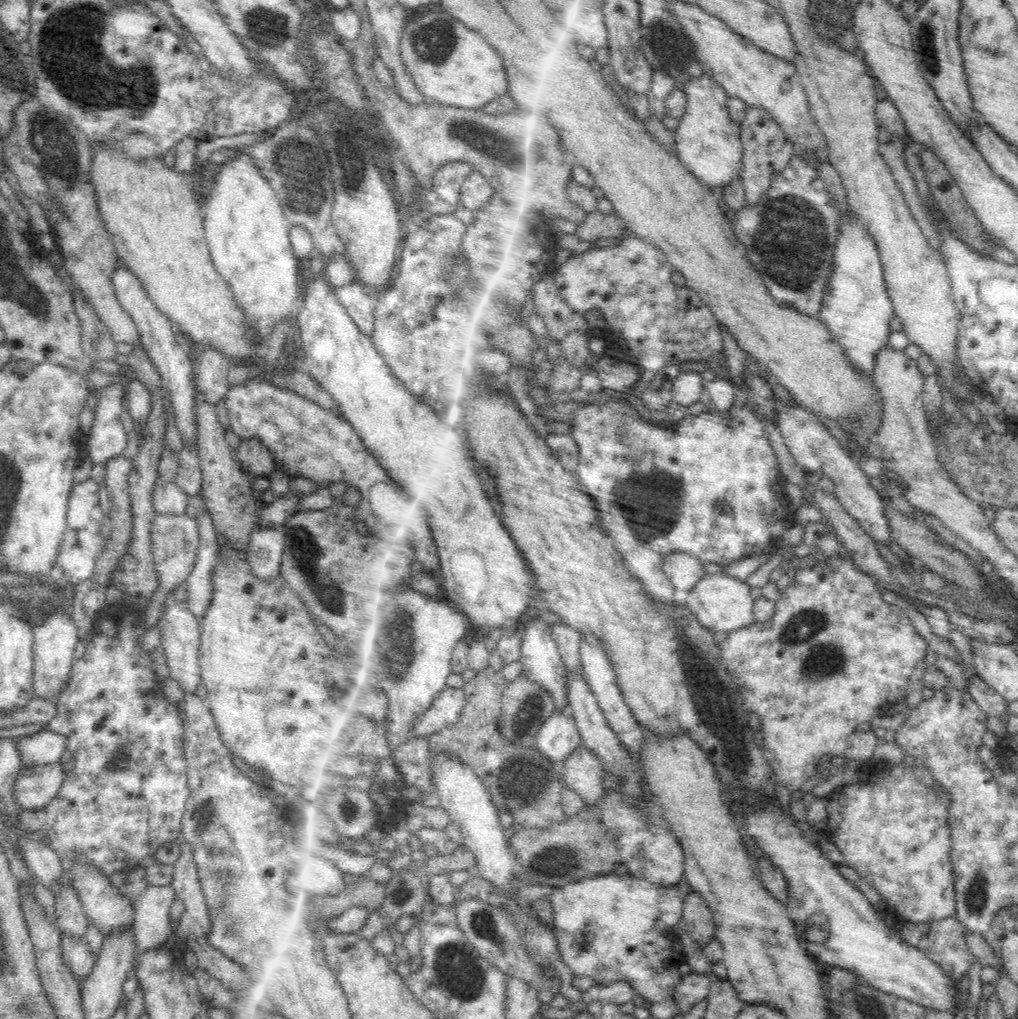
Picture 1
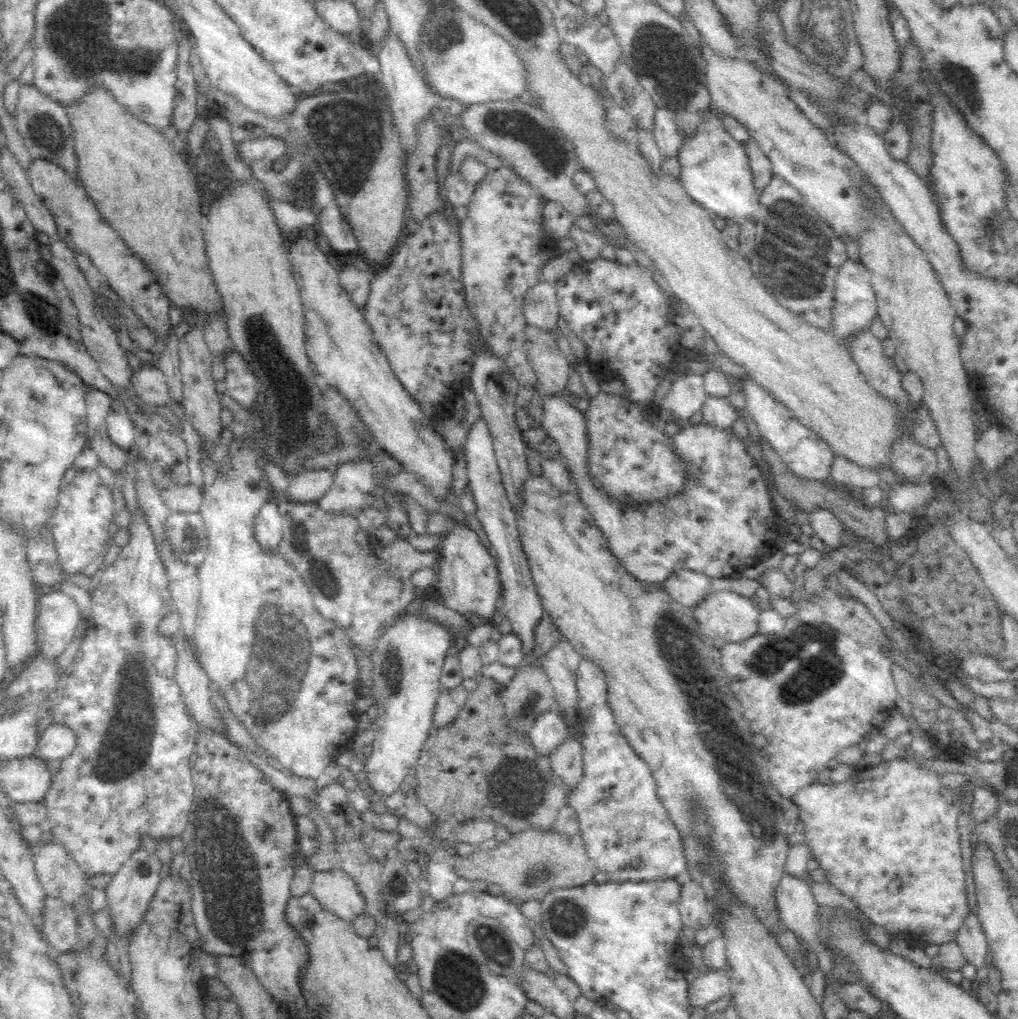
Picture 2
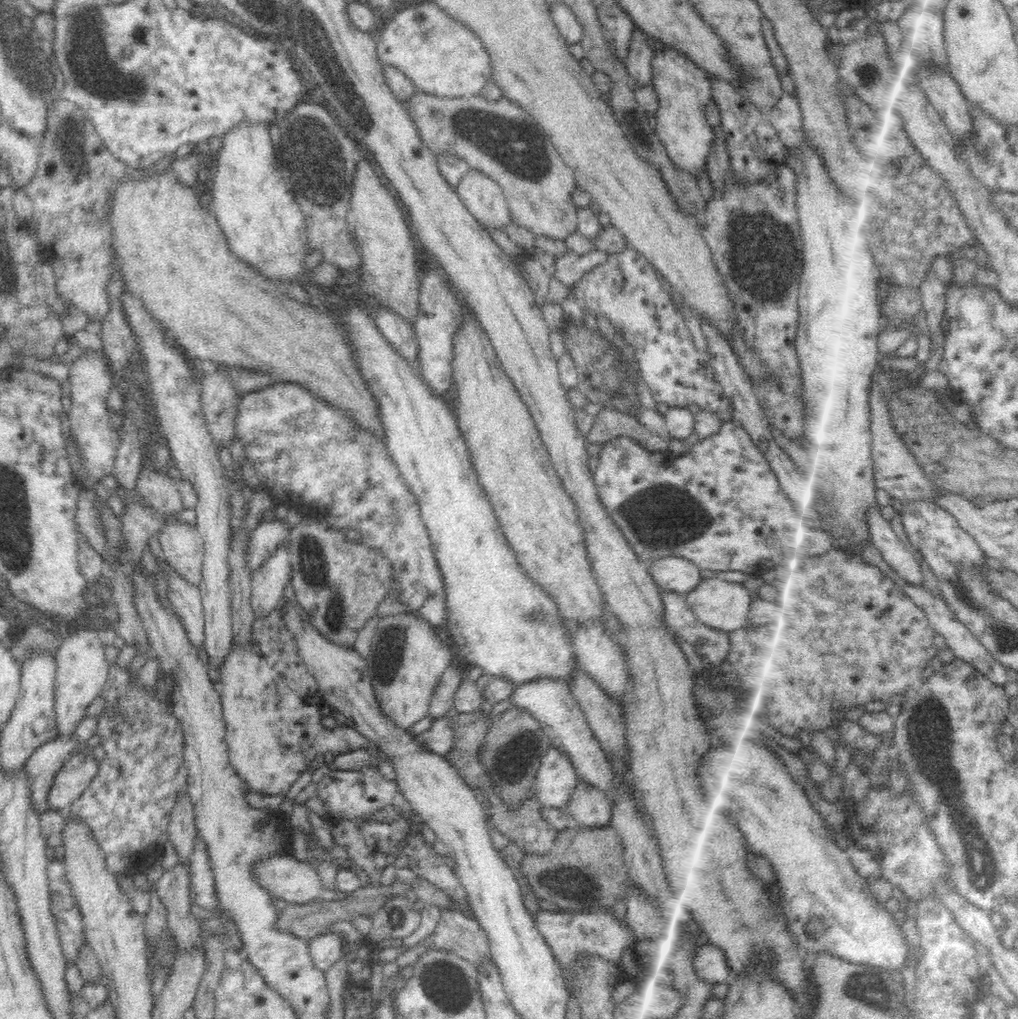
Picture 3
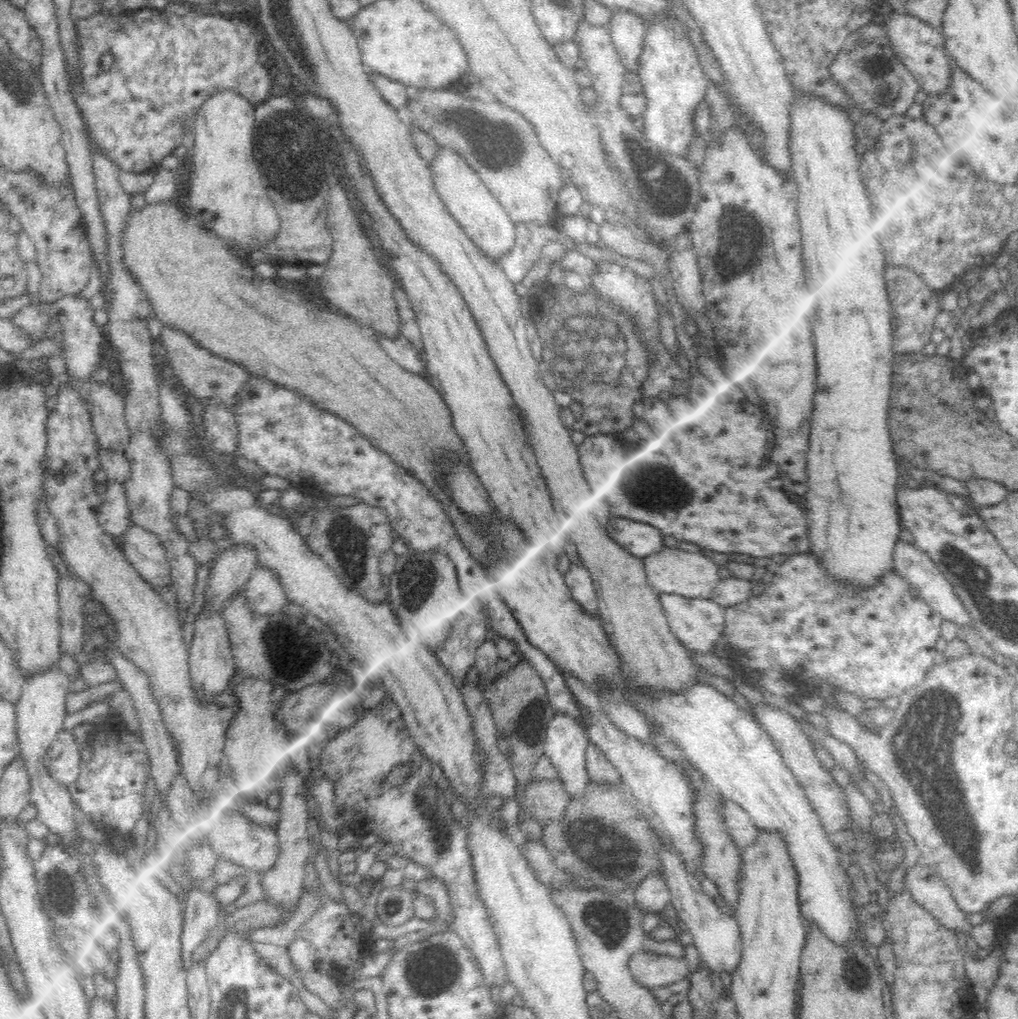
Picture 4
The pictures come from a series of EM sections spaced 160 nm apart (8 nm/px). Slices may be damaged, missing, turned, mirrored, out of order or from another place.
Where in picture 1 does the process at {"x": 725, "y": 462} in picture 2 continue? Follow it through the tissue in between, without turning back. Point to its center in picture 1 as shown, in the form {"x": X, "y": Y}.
{"x": 712, "y": 487}

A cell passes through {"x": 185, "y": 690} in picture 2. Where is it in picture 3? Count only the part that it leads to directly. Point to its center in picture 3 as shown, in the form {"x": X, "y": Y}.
{"x": 187, "y": 601}

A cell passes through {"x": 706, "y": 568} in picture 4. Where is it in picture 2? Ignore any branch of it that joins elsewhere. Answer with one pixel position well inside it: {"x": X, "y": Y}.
{"x": 730, "y": 619}

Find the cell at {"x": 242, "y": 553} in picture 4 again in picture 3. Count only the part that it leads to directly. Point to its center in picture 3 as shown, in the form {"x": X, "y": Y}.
{"x": 263, "y": 541}

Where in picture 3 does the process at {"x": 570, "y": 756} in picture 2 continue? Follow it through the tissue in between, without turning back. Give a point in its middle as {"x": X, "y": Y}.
{"x": 590, "y": 808}

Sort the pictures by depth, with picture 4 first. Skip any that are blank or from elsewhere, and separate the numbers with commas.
4, 3, 1, 2

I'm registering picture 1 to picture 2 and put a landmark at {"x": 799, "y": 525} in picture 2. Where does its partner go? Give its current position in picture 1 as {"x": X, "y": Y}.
{"x": 802, "y": 517}

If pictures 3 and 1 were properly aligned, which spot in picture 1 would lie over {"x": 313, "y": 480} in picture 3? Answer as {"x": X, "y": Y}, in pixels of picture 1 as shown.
{"x": 301, "y": 470}

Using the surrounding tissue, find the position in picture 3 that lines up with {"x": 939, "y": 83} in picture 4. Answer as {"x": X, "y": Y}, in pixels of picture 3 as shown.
{"x": 935, "y": 76}

